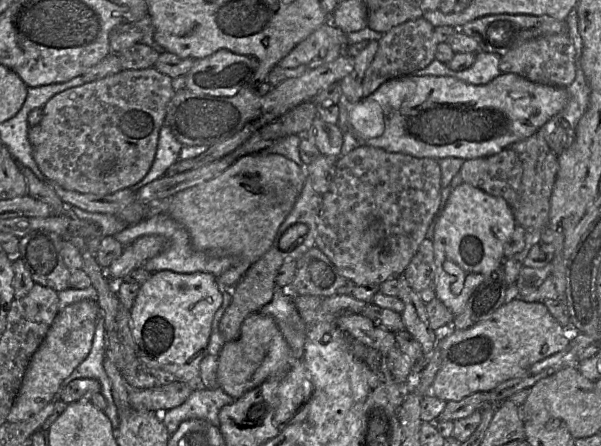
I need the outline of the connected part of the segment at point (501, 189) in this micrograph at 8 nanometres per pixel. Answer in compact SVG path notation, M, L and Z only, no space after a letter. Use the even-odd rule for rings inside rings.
M511 148L490 156L464 160L459 173L464 183L502 197L511 208L520 198L522 165Z

